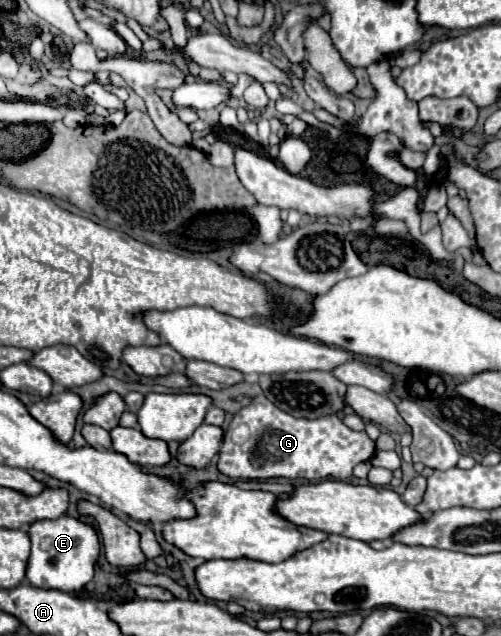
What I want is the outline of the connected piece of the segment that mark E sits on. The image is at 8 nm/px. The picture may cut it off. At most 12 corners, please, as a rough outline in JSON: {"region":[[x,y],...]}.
{"region":[[69,516],[31,524],[31,586],[73,594],[99,538]]}

